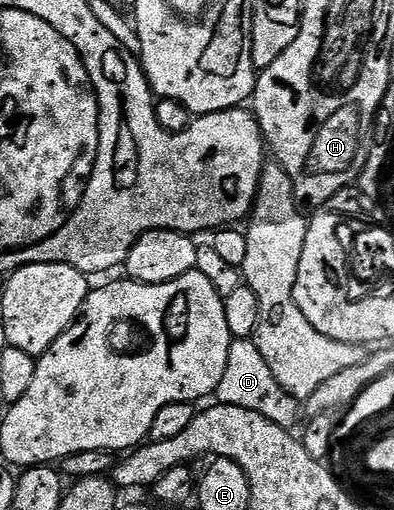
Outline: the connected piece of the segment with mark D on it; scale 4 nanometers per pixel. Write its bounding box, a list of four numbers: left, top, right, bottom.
[215,338,300,431]

